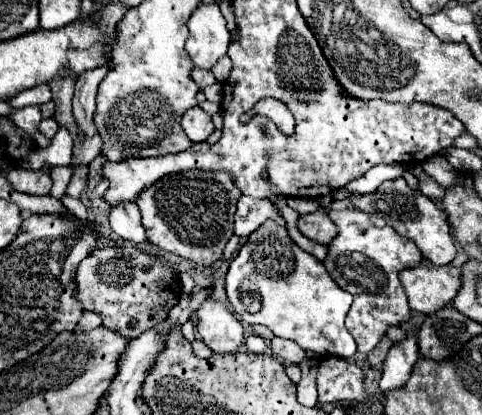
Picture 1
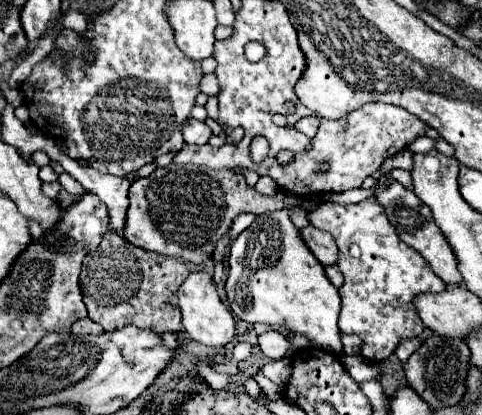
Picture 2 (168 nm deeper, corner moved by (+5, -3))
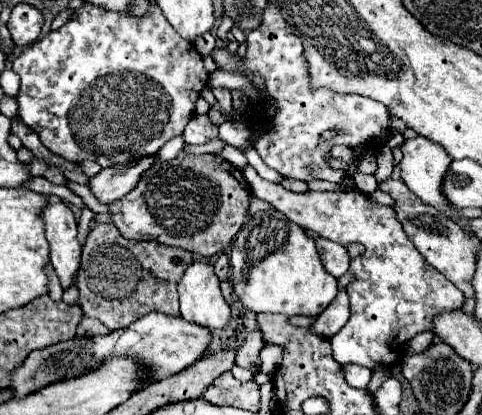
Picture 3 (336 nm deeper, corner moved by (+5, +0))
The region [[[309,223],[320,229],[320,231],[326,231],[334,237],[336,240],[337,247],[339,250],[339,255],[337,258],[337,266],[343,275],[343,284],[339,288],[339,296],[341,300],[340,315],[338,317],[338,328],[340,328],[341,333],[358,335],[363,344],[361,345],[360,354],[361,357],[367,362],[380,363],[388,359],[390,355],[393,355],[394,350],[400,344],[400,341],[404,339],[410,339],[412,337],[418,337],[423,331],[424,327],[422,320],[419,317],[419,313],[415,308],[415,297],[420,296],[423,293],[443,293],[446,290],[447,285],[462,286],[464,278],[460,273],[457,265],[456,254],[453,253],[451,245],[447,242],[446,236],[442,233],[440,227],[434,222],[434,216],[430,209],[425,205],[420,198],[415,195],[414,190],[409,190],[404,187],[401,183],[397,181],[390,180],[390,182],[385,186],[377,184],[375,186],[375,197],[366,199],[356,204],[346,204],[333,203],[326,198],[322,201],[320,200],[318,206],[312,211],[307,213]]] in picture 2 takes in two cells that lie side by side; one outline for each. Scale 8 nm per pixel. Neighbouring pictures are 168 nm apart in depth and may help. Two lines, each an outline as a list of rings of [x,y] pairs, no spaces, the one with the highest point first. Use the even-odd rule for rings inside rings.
[[[390,180],[386,186],[381,184],[375,186],[374,198],[383,205],[390,224],[396,228],[398,237],[406,245],[420,253],[426,259],[426,262],[429,263],[430,268],[437,273],[444,283],[462,286],[464,278],[458,269],[456,254],[453,253],[453,249],[447,242],[446,236],[444,236],[440,227],[434,222],[432,212],[415,195],[414,190],[406,189],[401,183]]]
[[[325,198],[320,200],[316,208],[308,211],[307,215],[312,226],[334,237],[339,250],[337,266],[343,275],[343,284],[339,288],[341,308],[338,328],[341,333],[354,334],[361,338],[363,344],[360,354],[363,359],[371,363],[383,362],[393,355],[400,341],[418,337],[424,331],[425,326],[415,308],[415,297],[423,293],[443,293],[447,283],[438,277],[420,253],[398,237],[396,228],[390,224],[383,205],[376,198],[353,205],[333,203]]]

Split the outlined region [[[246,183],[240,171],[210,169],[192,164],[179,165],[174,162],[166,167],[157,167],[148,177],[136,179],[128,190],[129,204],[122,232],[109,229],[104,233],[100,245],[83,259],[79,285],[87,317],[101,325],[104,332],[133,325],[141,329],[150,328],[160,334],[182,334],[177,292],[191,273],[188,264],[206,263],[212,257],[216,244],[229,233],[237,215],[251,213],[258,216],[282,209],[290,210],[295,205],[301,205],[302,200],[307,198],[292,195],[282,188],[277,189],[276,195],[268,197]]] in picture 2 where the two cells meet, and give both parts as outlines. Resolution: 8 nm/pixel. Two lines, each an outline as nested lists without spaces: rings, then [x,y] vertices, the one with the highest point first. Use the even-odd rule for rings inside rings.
[[[170,162],[166,167],[157,167],[152,175],[136,179],[130,185],[126,222],[121,234],[125,241],[140,249],[176,257],[186,264],[201,265],[212,257],[216,244],[229,233],[237,215],[251,213],[258,216],[282,209],[290,210],[295,205],[301,205],[302,200],[307,198],[292,195],[282,188],[277,189],[276,195],[268,197],[246,183],[240,171],[232,169],[210,169],[207,166],[179,165],[174,162]]]
[[[109,229],[96,249],[84,257],[79,276],[82,298],[87,308],[87,317],[104,328],[104,332],[117,331],[133,325],[141,329],[150,328],[160,334],[183,333],[181,312],[177,297],[178,289],[191,273],[188,264],[176,257],[156,254],[125,241],[121,232]]]

